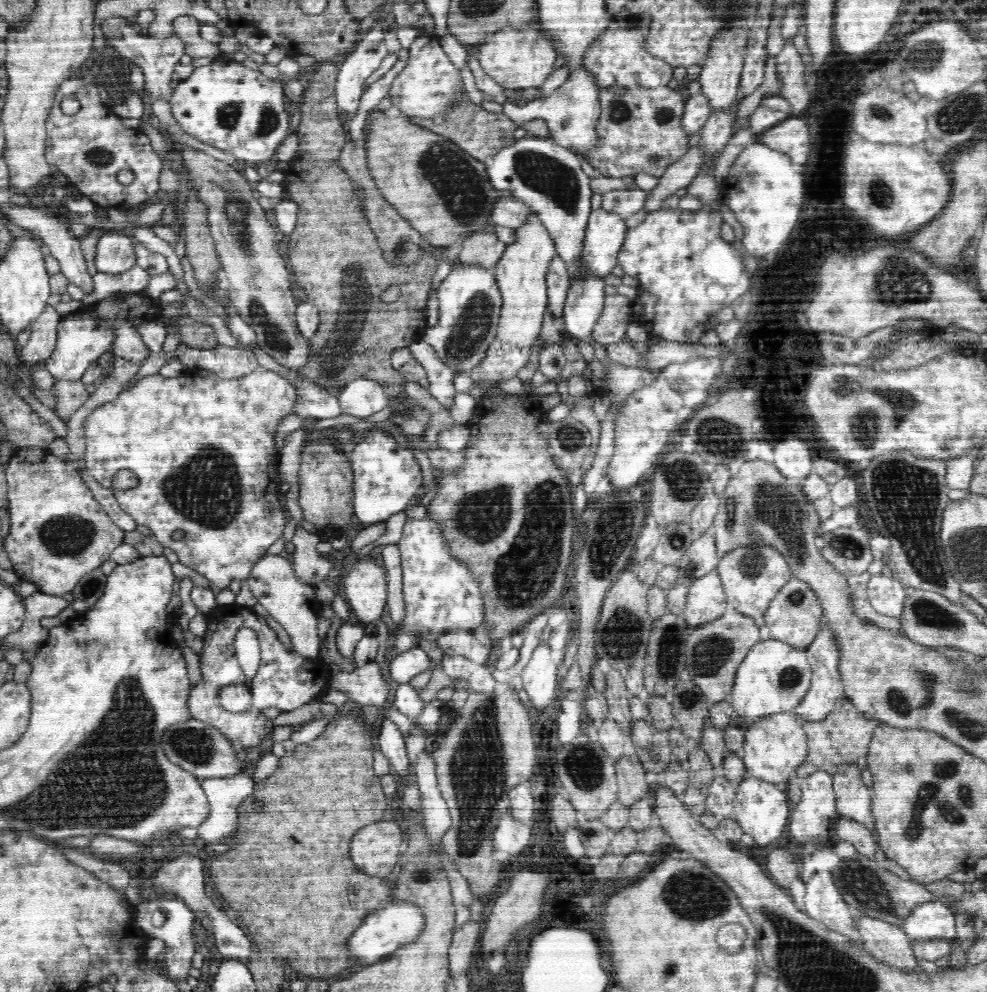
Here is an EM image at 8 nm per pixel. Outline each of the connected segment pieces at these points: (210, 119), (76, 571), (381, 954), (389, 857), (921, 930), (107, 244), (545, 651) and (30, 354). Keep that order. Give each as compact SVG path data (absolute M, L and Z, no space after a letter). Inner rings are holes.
M218 55L214 62L207 66L195 68L190 78L179 82L180 86L174 90L174 96L170 97L171 113L180 128L204 142L226 152L232 152L240 162L250 162L253 166L261 162L275 160L275 153L282 141L290 133L290 115L286 114L284 103L288 98L284 96L282 84L276 80L268 80L258 70L244 68L238 62L226 62L226 58Z
M19 447L6 465L11 527L3 539L3 546L13 564L12 570L23 583L33 582L42 593L67 596L84 575L100 567L124 543L125 530L114 524L108 513L101 508L76 466L54 456L48 448Z
M388 902L381 910L369 915L348 940L348 948L358 956L354 969L380 962L400 946L414 940L424 928L424 915L418 907L409 902ZM352 944L352 946L350 946Z
M376 819L356 832L356 840L352 840L352 862L370 876L389 878L398 865L405 836L396 822Z
M946 901L922 902L904 918L902 929L914 941L920 939L951 939L956 937L954 914Z
M118 230L106 231L96 243L94 264L98 272L118 275L137 267L137 256L130 237L118 233Z
M542 641L520 672L519 681L528 694L531 706L536 710L548 706L556 696L556 688L559 688L557 673L559 665L554 656L546 641Z
M46 306L42 315L33 322L28 344L21 351L21 362L31 368L38 368L56 348L58 326L61 316L52 306Z

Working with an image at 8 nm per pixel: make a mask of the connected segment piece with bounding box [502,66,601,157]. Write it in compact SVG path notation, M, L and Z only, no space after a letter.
M586 66L578 68L548 98L540 98L540 100L536 98L522 106L512 104L508 99L502 99L503 113L510 120L515 121L518 127L535 118L543 118L547 122L549 136L559 145L563 145L570 152L576 152L581 157L586 149L595 147L597 143L595 125L601 113L601 104L599 101L600 88L595 78L595 74L592 74Z

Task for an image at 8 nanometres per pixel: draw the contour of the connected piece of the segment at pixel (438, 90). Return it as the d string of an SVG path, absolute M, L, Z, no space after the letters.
M420 33L409 46L409 57L404 70L392 81L388 95L392 106L400 110L400 116L432 117L441 113L451 100L450 97L465 92L461 70L455 68L432 34Z

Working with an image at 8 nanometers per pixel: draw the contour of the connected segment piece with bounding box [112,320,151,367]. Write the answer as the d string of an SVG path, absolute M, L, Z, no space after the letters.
M123 320L116 322L115 332L116 341L112 353L127 361L135 362L141 367L151 351L142 341L140 334L132 324L126 324Z

